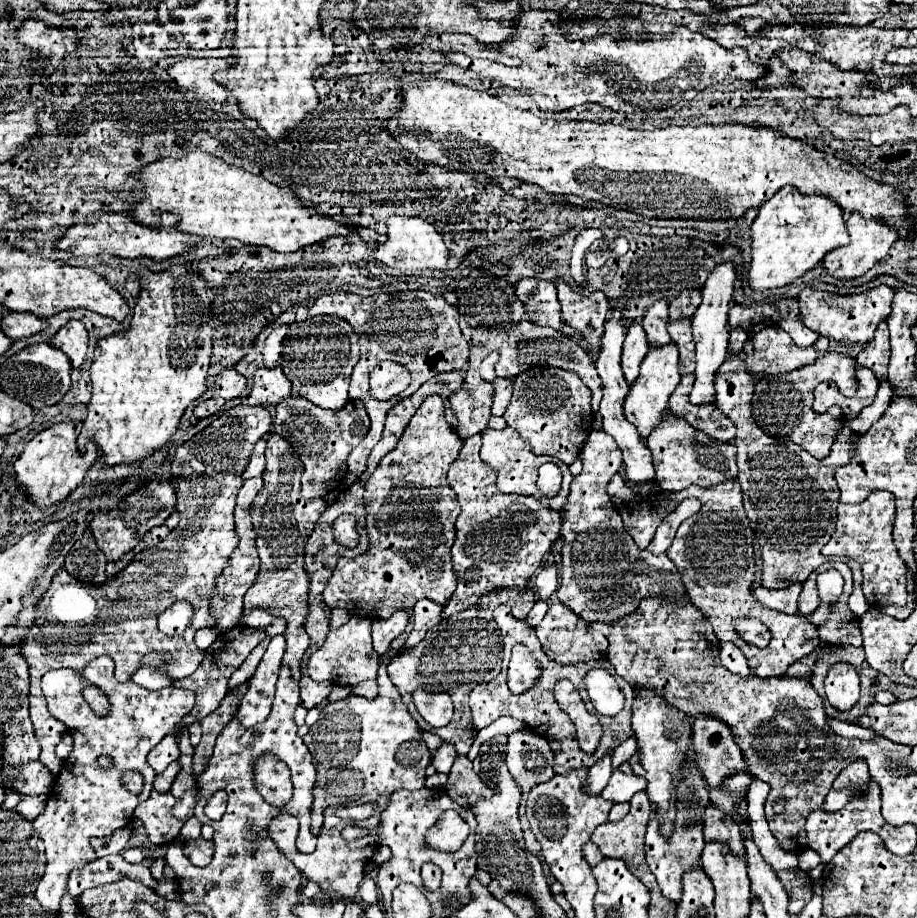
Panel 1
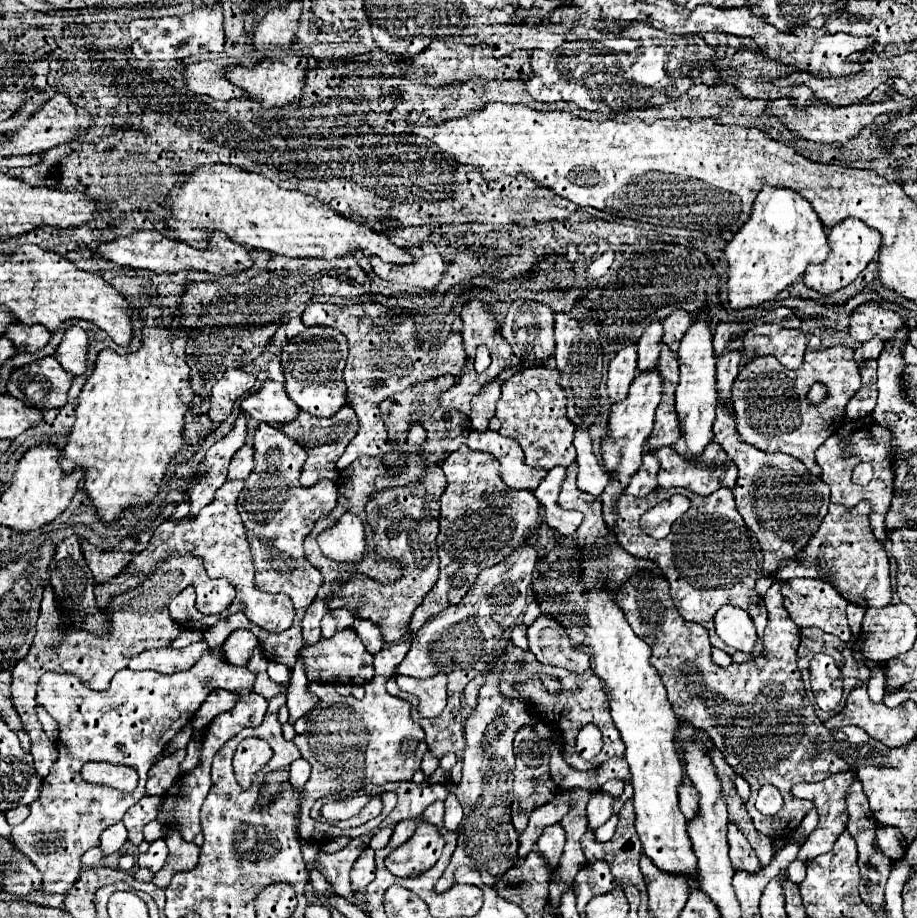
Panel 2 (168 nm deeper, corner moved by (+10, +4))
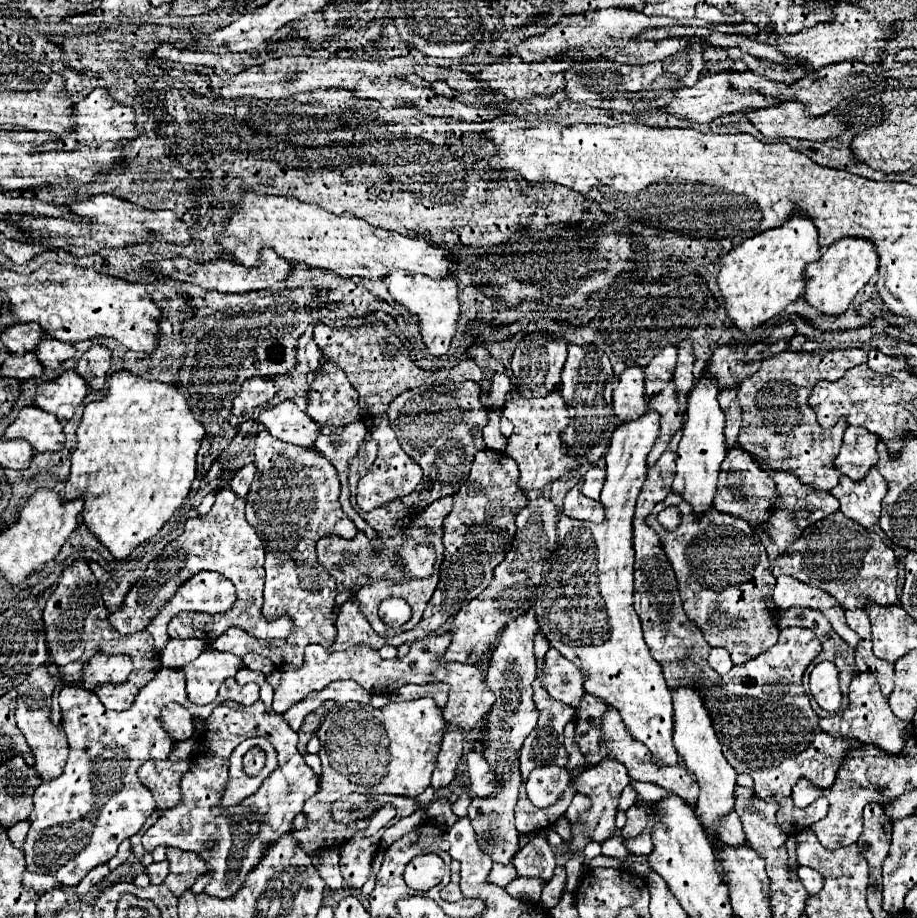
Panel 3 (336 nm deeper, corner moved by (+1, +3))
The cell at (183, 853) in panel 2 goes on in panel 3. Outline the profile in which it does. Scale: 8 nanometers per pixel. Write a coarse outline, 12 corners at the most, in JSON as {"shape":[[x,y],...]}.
{"shape":[[168,849],[164,885],[182,897],[206,873],[196,853]]}

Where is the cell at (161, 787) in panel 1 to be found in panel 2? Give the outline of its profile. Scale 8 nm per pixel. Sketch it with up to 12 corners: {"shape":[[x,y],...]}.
{"shape":[[187,750],[161,758],[151,770],[147,792],[165,796],[179,776]]}

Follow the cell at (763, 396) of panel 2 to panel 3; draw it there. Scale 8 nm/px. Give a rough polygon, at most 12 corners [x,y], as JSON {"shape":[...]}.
{"shape":[[862,349],[782,351],[738,387],[738,445],[816,491],[840,481],[846,423],[822,429],[818,381]]}

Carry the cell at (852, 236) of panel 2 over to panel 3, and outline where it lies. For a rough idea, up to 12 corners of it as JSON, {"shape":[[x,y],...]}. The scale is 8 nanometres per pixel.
{"shape":[[840,239],[804,271],[804,299],[842,315],[876,275],[866,239]]}

